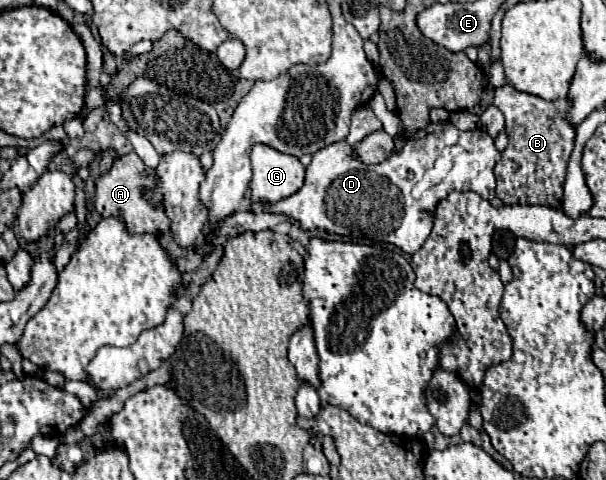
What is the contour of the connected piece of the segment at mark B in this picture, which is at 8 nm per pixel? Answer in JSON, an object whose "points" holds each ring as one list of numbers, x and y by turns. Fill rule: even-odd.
{"points":[[505,85,495,89,493,105,503,111,509,137,507,147,493,169,497,177,495,195,505,205,547,205,559,209,567,163,575,145,575,125,567,121,571,101,545,101,537,95,521,93,513,85]]}

